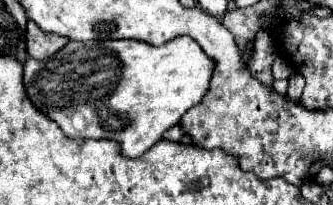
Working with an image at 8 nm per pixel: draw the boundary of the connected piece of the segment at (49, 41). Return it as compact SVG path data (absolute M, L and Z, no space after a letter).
M31 19L27 21L27 53L29 57L35 57L37 61L43 61L51 57L51 53L59 51L63 45L67 45L67 37L43 33Z

